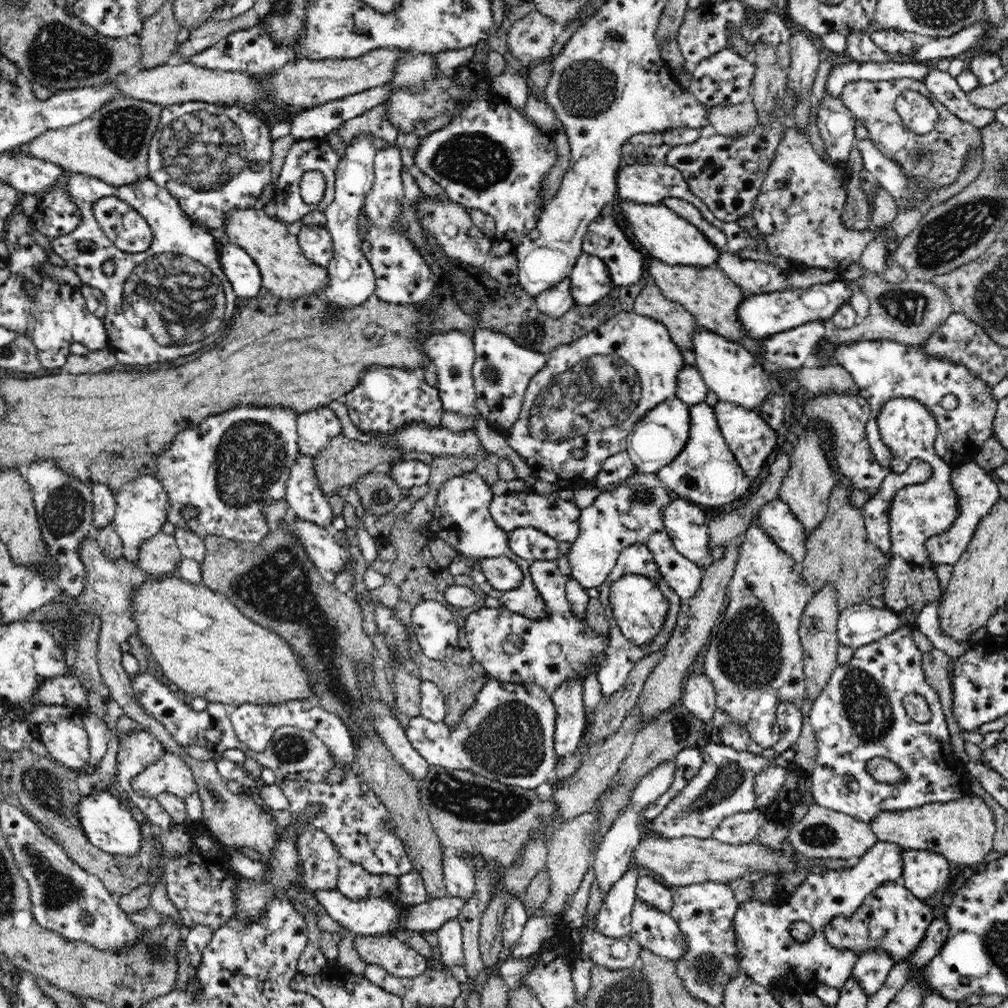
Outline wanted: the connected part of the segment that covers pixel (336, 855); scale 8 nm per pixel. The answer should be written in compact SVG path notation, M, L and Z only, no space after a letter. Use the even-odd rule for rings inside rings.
M305 825L298 830L298 835L295 839L301 861L298 863L298 871L305 888L326 892L336 889L341 855L328 833L312 825Z

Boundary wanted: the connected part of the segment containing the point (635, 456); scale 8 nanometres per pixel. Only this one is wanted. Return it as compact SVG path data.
M677 396L658 403L636 424L627 439L627 448L631 461L637 470L644 474L658 474L658 471L670 464L682 449L686 447L690 431L690 407Z

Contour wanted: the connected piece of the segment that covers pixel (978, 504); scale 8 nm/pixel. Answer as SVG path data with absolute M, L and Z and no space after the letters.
M976 461L971 463L963 463L962 466L952 467L950 472L950 478L952 479L952 489L956 491L956 501L958 501L958 518L954 521L954 524L942 532L942 534L936 534L936 536L930 536L924 542L924 547L930 561L934 564L954 564L958 562L960 556L964 554L964 550L970 539L974 536L975 530L978 528L978 523L990 512L990 508L998 502L1000 498L1000 492L996 482L992 480L988 471L981 468Z

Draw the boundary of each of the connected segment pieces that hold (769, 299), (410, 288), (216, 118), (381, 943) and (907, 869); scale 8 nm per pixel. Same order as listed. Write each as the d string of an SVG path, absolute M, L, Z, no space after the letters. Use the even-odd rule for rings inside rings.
M838 280L822 284L814 284L810 288L800 290L786 290L774 293L751 294L746 293L745 299L738 308L739 322L742 322L747 337L750 340L768 338L783 331L793 330L815 321L830 323L834 314L846 304L851 304L853 296L852 285Z
M389 145L376 151L374 155L374 184L365 196L363 204L366 219L372 222L364 234L362 251L370 261L375 278L375 296L388 304L423 306L432 310L432 298L436 278L424 258L414 248L403 230L399 230L397 220L405 200L403 191L402 158L396 145Z
M208 102L175 103L162 107L159 126L148 148L149 178L166 189L182 210L205 228L224 228L228 210L252 208L264 186L270 183L272 142L270 128L245 108Z
M394 934L352 935L352 941L366 964L378 965L392 976L416 978L427 969L426 957L394 937Z
M904 849L903 862L904 870L900 881L922 902L940 894L949 882L950 862L940 854Z

